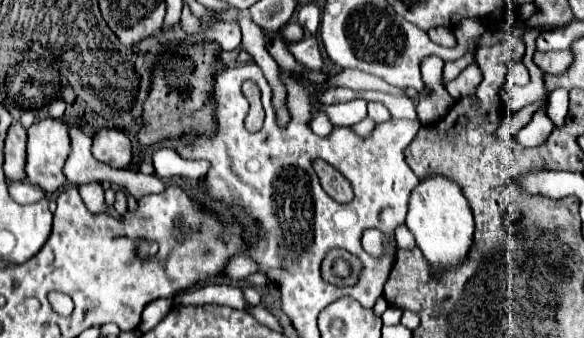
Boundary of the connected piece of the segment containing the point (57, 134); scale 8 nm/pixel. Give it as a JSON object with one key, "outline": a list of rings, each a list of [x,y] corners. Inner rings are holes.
{"outline":[[[44,118],[34,122],[28,128],[28,142],[26,142],[26,180],[28,184],[34,184],[42,188],[46,194],[56,192],[60,186],[64,186],[66,178],[62,174],[62,166],[70,154],[70,138],[68,138],[68,126],[56,118]]]}

